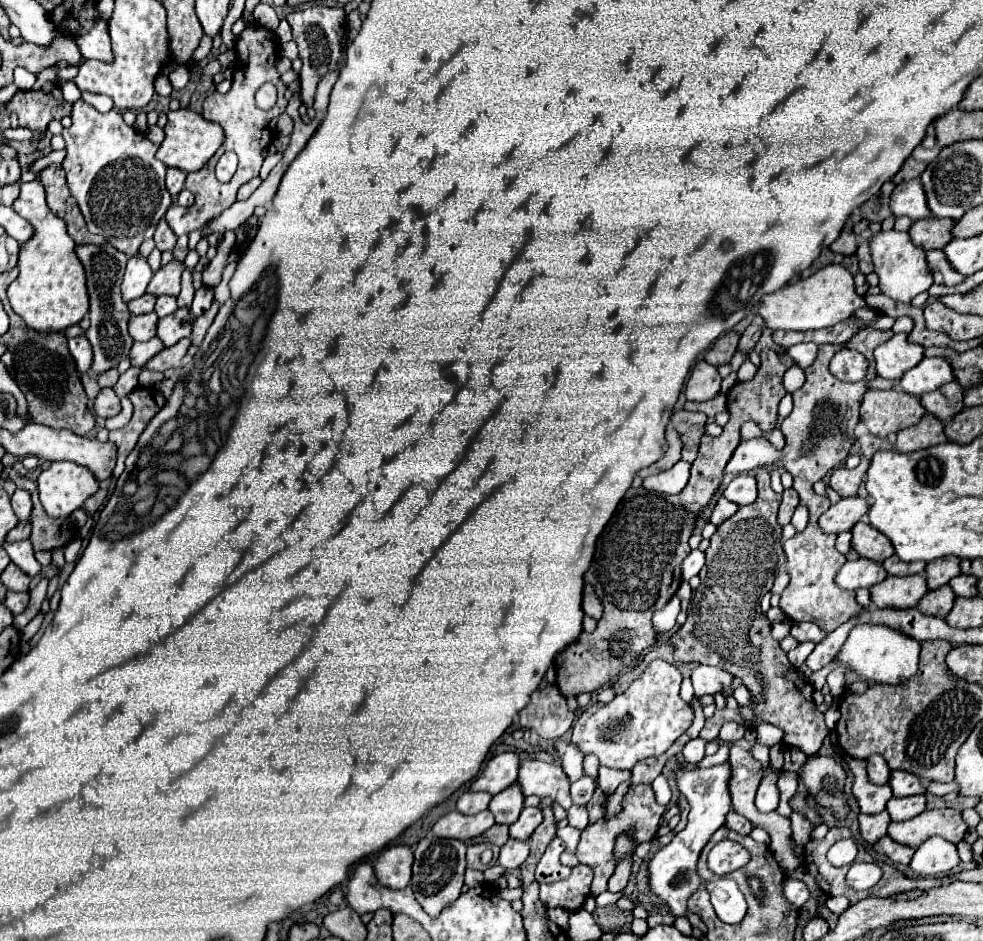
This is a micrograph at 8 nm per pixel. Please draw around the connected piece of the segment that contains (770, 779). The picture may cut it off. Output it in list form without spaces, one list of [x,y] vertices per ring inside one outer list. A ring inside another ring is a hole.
[[[767,766],[765,778],[757,790],[755,806],[759,812],[775,812],[779,806],[779,788],[777,782],[781,778],[781,770],[775,770],[773,766]]]

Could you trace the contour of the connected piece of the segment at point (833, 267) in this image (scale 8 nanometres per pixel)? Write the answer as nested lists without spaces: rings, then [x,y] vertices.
[[[829,264],[817,270],[813,276],[765,296],[761,300],[759,314],[771,330],[817,330],[835,326],[853,316],[855,310],[867,306],[869,304],[865,298],[855,292],[855,282],[849,270],[843,264]]]

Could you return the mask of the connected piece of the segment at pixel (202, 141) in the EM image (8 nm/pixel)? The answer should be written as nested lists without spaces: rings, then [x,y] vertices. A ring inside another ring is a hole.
[[[179,108],[175,112],[167,114],[167,126],[165,126],[165,140],[161,142],[155,158],[161,160],[167,166],[179,168],[183,172],[193,172],[199,170],[221,146],[223,142],[223,130],[215,122],[207,122],[201,114],[189,110],[189,108]]]

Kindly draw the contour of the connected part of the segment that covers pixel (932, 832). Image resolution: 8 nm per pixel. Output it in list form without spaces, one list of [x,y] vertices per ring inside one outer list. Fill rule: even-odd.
[[[939,808],[939,810],[925,810],[913,820],[891,822],[887,836],[891,836],[899,844],[917,848],[931,836],[941,836],[951,844],[957,844],[963,840],[965,832],[967,824],[961,816],[961,810]]]

